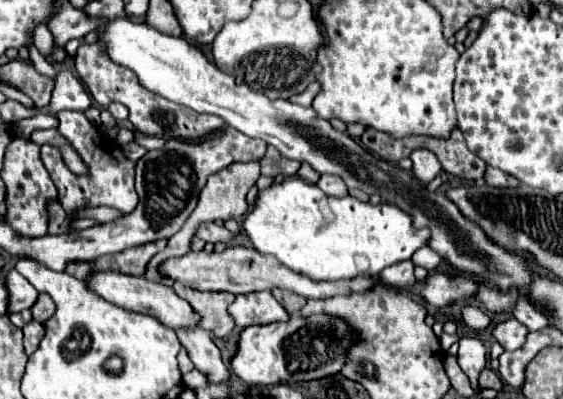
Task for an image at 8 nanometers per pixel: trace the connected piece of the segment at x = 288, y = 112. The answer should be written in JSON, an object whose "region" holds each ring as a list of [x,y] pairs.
{"region":[[[129,18],[107,20],[101,28],[97,28],[97,42],[103,44],[103,52],[111,58],[111,62],[129,68],[137,76],[139,84],[145,86],[149,92],[155,92],[161,98],[167,98],[195,112],[215,114],[223,118],[227,126],[239,130],[241,134],[247,134],[249,138],[261,138],[267,144],[275,146],[285,158],[307,162],[319,174],[339,176],[347,184],[347,188],[359,188],[367,194],[377,192],[385,202],[391,202],[409,212],[417,228],[427,226],[431,230],[429,246],[443,254],[445,260],[459,272],[491,280],[503,290],[507,290],[509,286],[523,286],[523,282],[531,282],[533,272],[527,268],[523,256],[517,256],[493,244],[483,234],[483,230],[461,216],[457,206],[449,202],[443,194],[427,192],[425,184],[415,182],[411,172],[405,172],[395,164],[375,158],[349,134],[331,128],[331,124],[319,118],[313,108],[303,108],[283,98],[271,100],[261,92],[253,92],[247,84],[237,84],[231,74],[225,74],[215,64],[211,64],[195,44],[189,44],[181,36],[173,38],[161,34],[149,24],[137,24]]]}

